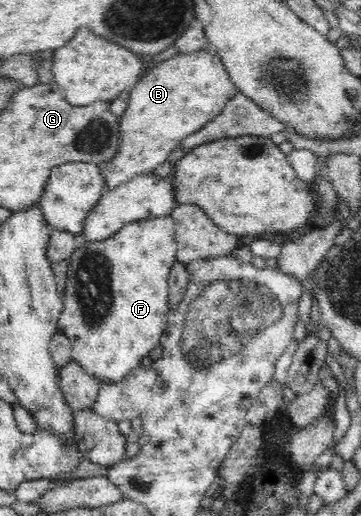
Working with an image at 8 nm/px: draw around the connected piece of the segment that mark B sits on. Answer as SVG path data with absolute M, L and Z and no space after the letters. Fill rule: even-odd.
M213 50L178 52L145 72L131 90L128 107L119 118L121 143L113 160L97 164L105 177L106 190L129 182L134 176L152 172L163 164L189 134L211 122L237 94L221 57Z

